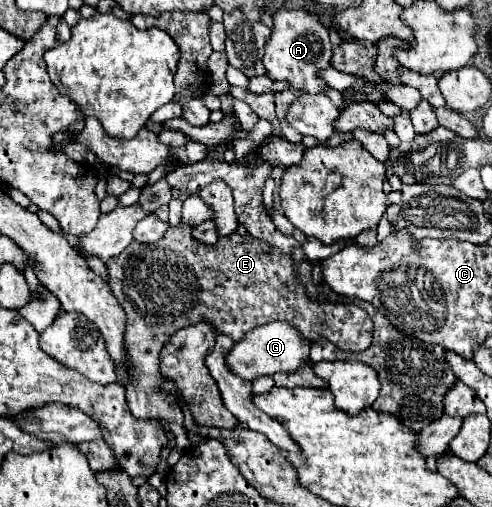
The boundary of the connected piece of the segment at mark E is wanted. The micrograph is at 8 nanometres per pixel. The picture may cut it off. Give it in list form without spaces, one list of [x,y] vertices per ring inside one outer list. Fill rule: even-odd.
[[[170,227],[160,239],[160,243],[144,245],[132,241],[118,257],[112,257],[106,263],[108,269],[108,285],[112,295],[126,311],[126,355],[128,355],[128,381],[126,381],[126,401],[138,419],[166,419],[168,427],[174,435],[176,449],[186,451],[190,447],[186,429],[182,425],[184,415],[172,395],[162,393],[162,375],[160,375],[160,351],[170,341],[170,337],[184,327],[196,323],[210,323],[218,333],[230,335],[234,341],[240,341],[250,329],[258,325],[266,325],[272,321],[284,321],[298,329],[298,333],[314,343],[318,339],[328,339],[336,347],[344,351],[364,351],[372,343],[372,319],[368,313],[358,305],[344,305],[344,303],[328,303],[328,301],[314,301],[306,295],[304,283],[298,279],[294,269],[294,259],[290,253],[282,253],[280,249],[252,239],[248,233],[230,233],[220,237],[218,243],[206,245],[192,237],[192,227]]]

